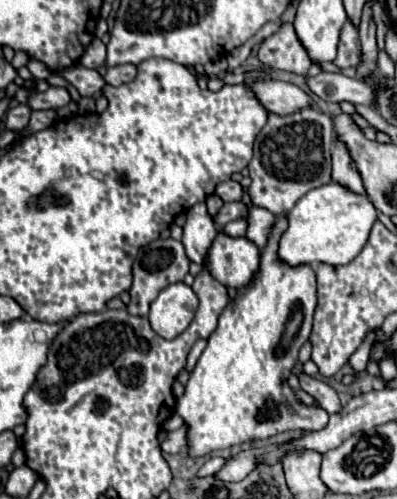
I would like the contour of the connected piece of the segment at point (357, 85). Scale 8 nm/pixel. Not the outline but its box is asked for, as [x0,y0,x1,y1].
[305,72,373,106]

